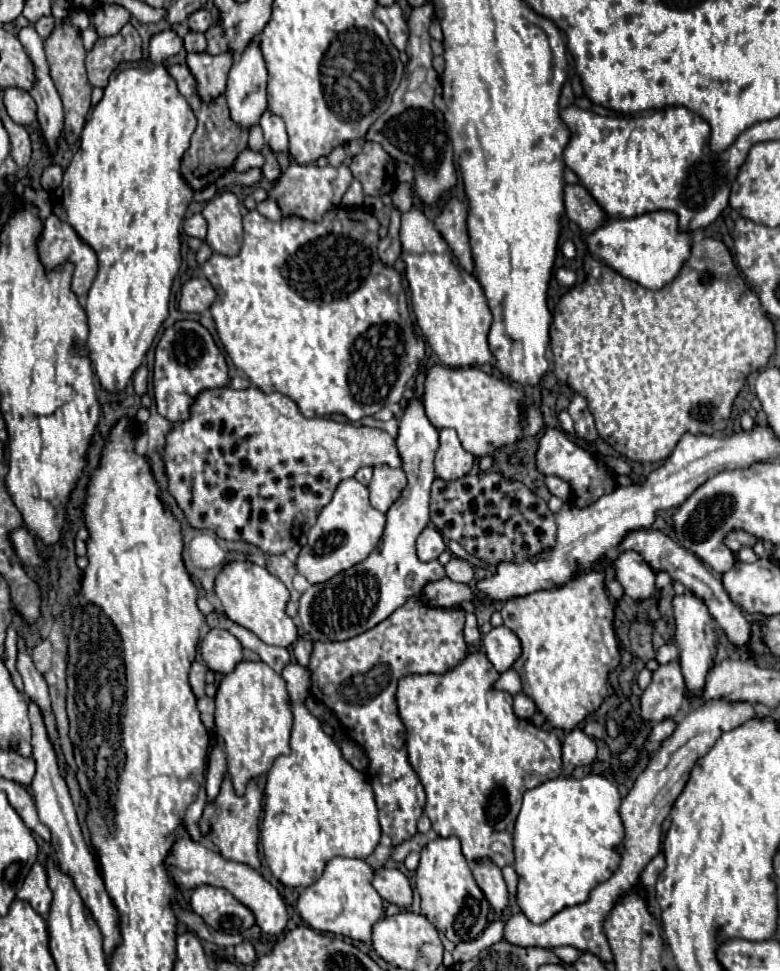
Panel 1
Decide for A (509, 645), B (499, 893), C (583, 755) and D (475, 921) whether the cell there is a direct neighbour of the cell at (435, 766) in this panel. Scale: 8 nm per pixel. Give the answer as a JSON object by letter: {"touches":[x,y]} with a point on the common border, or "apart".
{"A":{"touches":[490,661]},"B":{"touches":[489,861]},"C":{"touches":[561,756]},"D":{"touches":[460,845]}}

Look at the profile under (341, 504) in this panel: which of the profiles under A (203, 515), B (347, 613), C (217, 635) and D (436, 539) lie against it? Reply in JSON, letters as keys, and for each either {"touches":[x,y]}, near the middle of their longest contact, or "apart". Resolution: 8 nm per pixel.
{"A":{"touches":[327,503]},"B":{"touches":[360,561]},"C":"apart","D":"apart"}

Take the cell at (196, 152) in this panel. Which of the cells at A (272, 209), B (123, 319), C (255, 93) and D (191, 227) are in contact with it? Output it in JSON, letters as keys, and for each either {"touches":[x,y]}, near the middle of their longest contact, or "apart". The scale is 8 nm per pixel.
{"A":"apart","B":{"touches":[193,130]},"C":{"touches":[231,116]},"D":"apart"}

